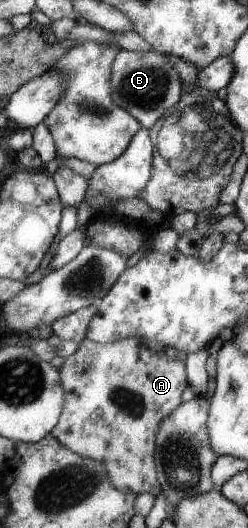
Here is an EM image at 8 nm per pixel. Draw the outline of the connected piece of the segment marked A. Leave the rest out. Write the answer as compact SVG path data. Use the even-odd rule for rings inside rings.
M126 337L106 344L84 338L76 352L64 358L60 370L65 404L59 424L51 433L68 450L103 462L117 489L132 494L148 492L157 498L162 483L155 465L155 436L159 424L182 403L180 397L189 384L185 362L177 357L170 360L166 353L153 353L142 337Z

